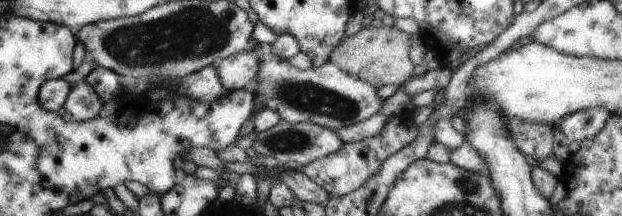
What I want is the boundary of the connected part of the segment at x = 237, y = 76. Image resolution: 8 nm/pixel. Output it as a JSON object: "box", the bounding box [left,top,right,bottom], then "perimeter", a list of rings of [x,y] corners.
{"box":[216,45,260,92],"perimeter":[[[259,45],[249,52],[245,51],[227,56],[216,64],[218,78],[229,92],[248,87],[252,81],[257,78],[259,67],[258,63],[260,62],[256,55],[257,52],[259,52]]]}

